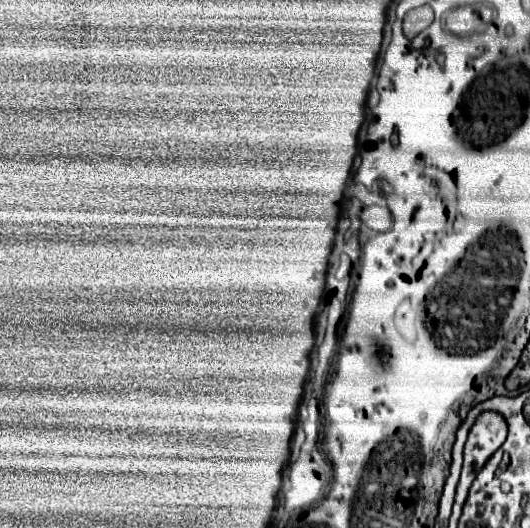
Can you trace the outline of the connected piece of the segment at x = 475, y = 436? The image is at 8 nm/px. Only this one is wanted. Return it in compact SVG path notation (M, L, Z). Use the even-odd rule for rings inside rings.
M487 410L475 420L465 448L483 448L483 464L485 464L487 458L505 442L505 438L507 438L505 418L499 412Z

